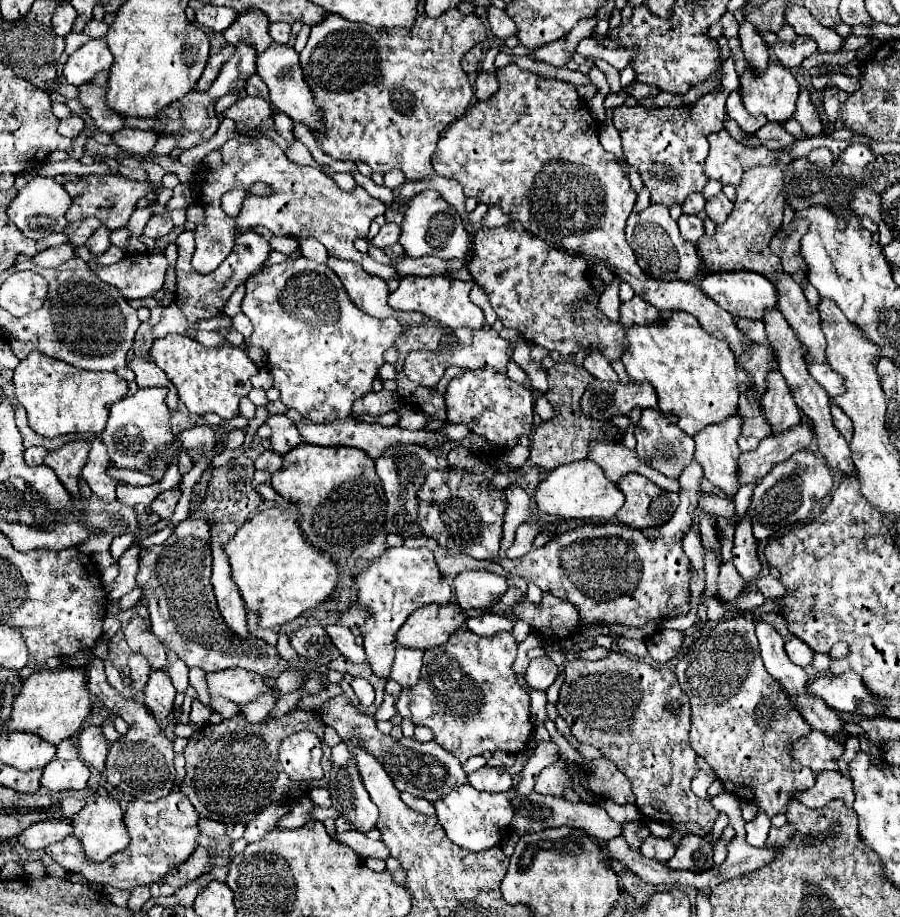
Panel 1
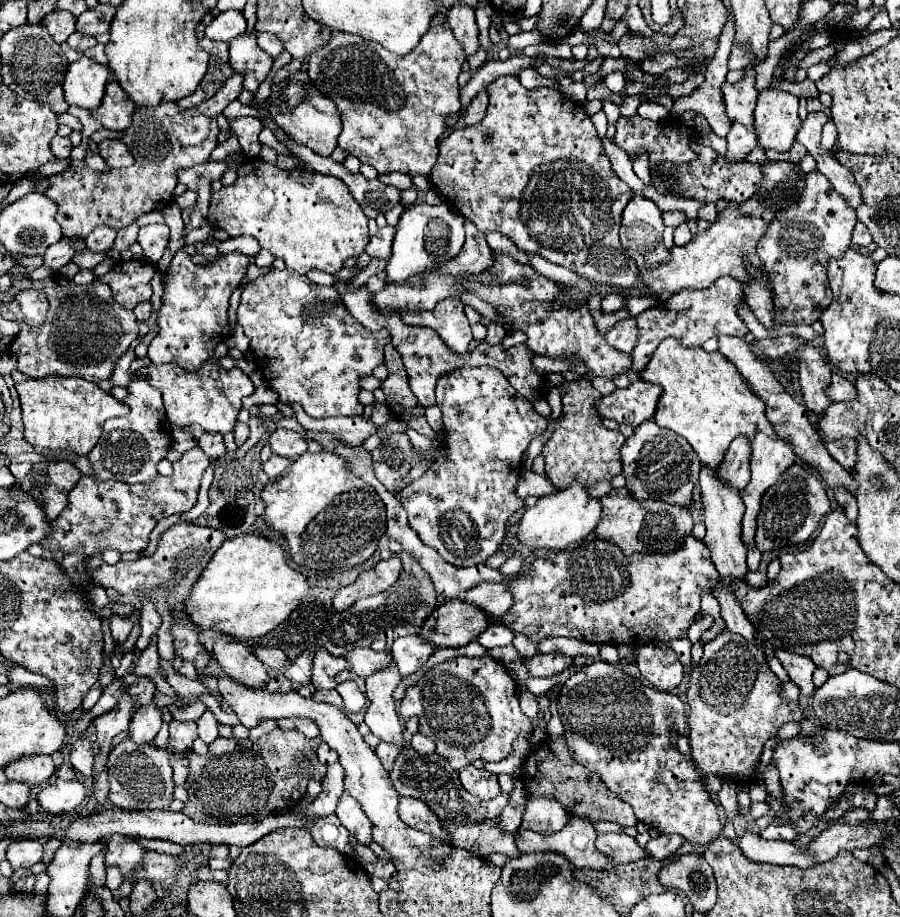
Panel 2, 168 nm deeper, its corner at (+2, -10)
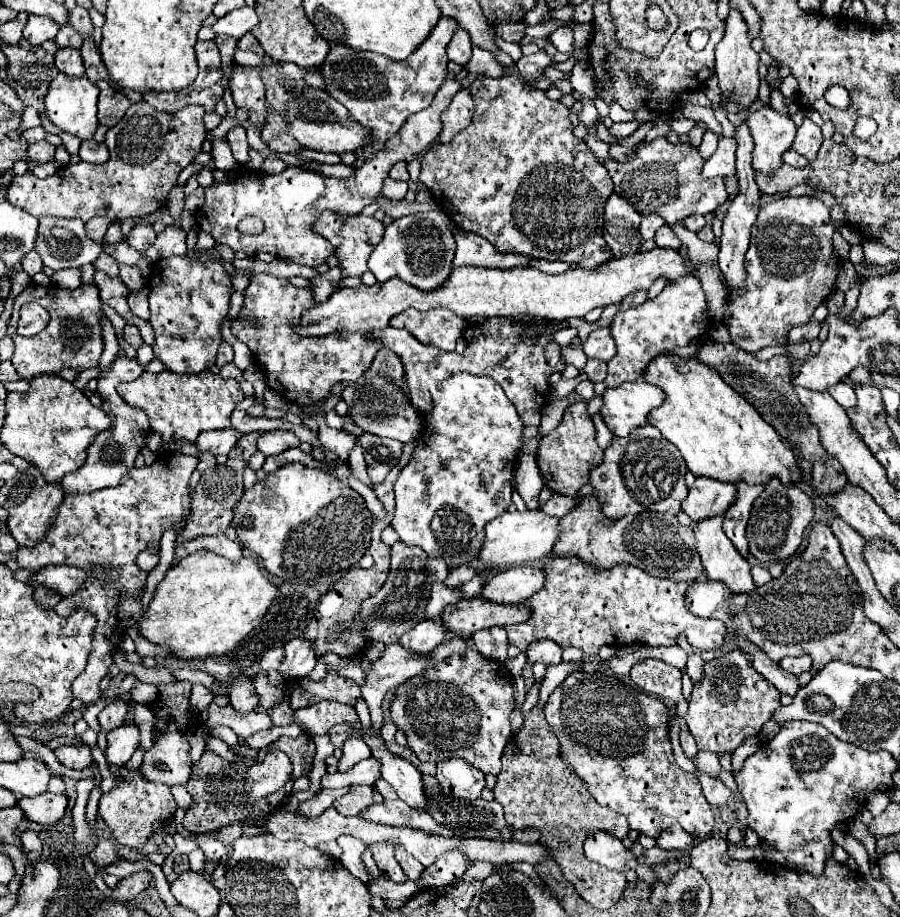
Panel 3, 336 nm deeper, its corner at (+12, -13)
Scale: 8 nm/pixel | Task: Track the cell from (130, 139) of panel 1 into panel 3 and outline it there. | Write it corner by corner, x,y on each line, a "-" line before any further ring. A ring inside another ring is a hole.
85,140
81,142
79,158
81,162
89,162
89,164
105,164
109,160
109,150
105,144
99,144
95,140

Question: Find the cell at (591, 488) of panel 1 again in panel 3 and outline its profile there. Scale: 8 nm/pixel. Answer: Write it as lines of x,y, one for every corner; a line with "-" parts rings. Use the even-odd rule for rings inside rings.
543,510
503,512
499,518
487,522
479,560
485,564
487,570
503,570
509,566
519,566
549,556
557,538
559,538
559,518
547,516

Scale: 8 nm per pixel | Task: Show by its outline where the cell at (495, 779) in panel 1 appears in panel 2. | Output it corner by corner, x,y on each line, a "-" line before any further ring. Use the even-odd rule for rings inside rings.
465,767
463,771
459,771
459,779
463,783
463,787
471,793
477,795
479,799
493,799
501,793
497,775
487,773
485,769
477,769
477,767

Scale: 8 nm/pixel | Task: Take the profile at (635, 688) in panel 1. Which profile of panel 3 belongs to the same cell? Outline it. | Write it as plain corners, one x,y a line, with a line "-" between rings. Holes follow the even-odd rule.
573,672
563,680
561,686
551,692
545,704
545,718
561,742
563,760
589,786
589,792
593,794
597,804
627,816
633,830
651,838
659,838
665,828
681,824
699,840
711,834
715,814
701,794
699,780
693,774
683,772
675,764
669,740
669,708
659,698
635,690
617,676
607,676
601,672

